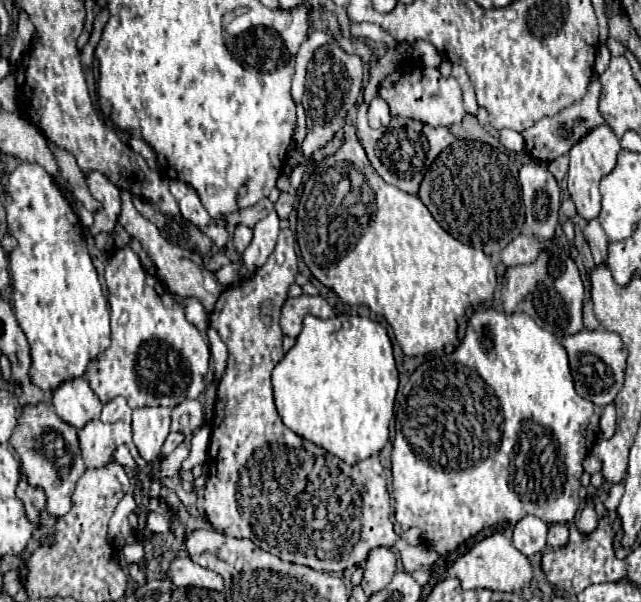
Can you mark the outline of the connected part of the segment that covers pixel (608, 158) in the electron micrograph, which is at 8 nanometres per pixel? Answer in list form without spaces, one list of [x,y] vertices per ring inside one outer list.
[[[598,126],[596,130],[592,130],[586,138],[582,138],[570,152],[570,170],[568,170],[568,192],[576,204],[578,214],[584,220],[594,220],[600,214],[600,190],[598,184],[604,176],[608,176],[608,172],[612,172],[612,168],[616,166],[616,158],[620,152],[620,142],[616,138],[616,134],[612,132],[612,128],[608,126]]]

